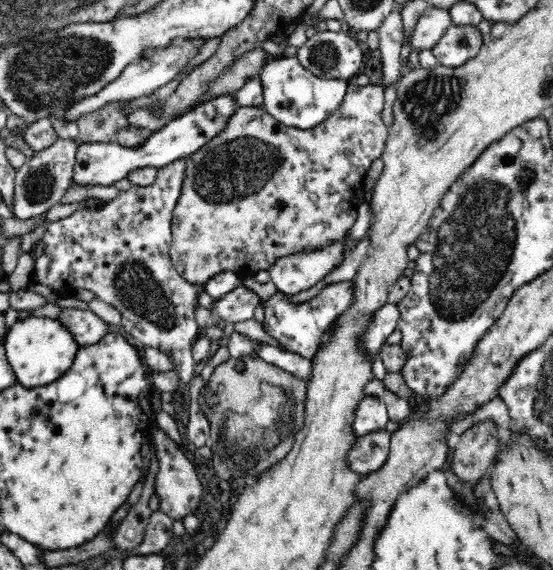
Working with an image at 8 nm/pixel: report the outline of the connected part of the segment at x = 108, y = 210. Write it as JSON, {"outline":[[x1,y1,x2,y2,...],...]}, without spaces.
{"outline":[[184,159,174,160,159,168,153,184,147,187,133,185,129,190,119,192,115,200,49,223,38,240,38,248,30,252,33,260,32,282,66,294,77,289,90,290,97,295,97,299,113,304,121,312,123,330,133,342,138,346,156,348,168,356,172,372,178,378,178,387,171,393,170,400,175,421,181,420,181,412,185,408,185,388,194,377,197,365,192,355,192,344,202,330,194,317,200,309,195,289,202,289,202,285,187,282,173,266,170,255,170,220,177,206,185,165]]}

